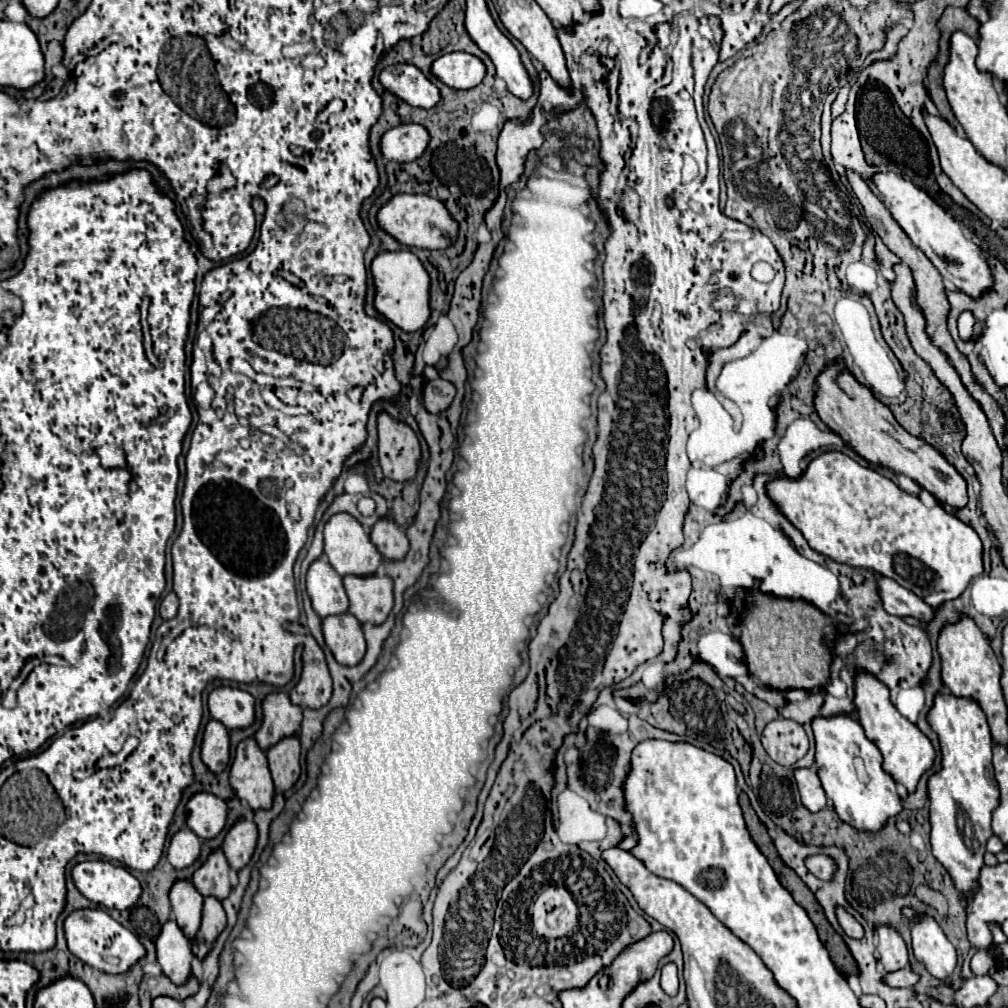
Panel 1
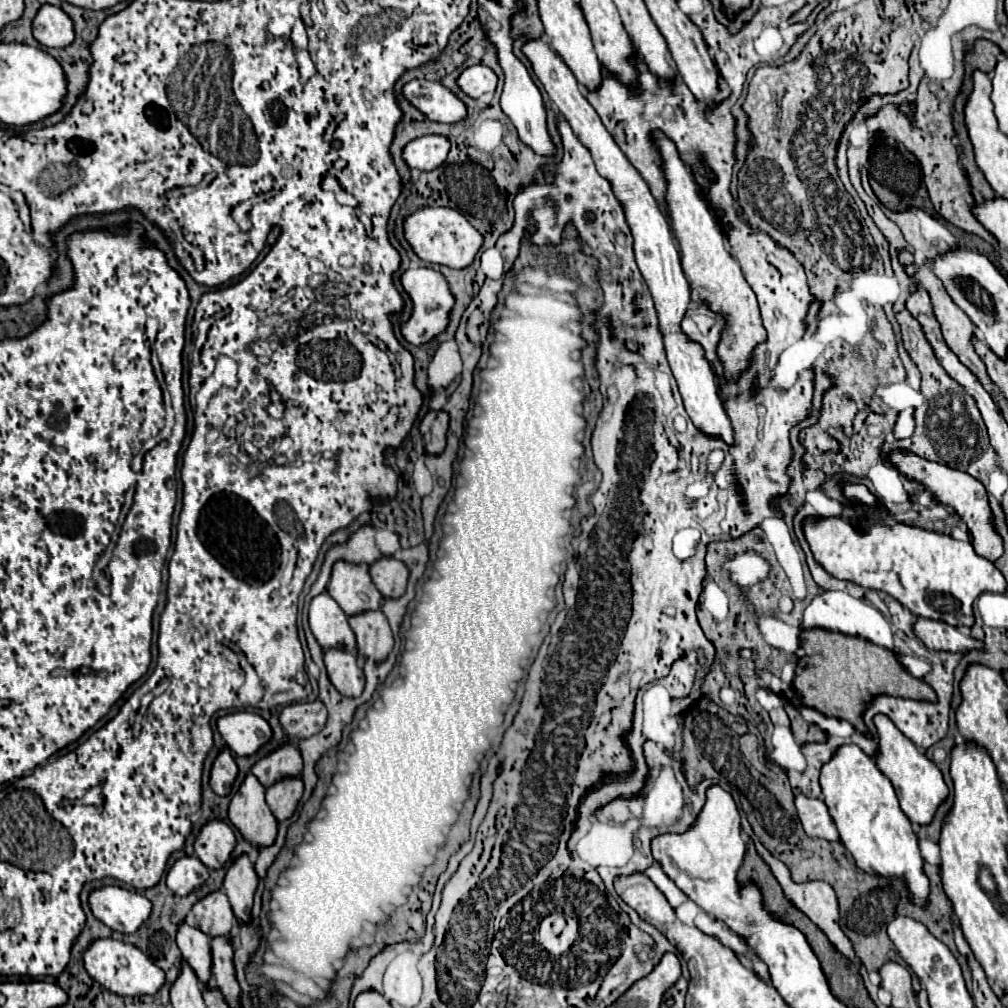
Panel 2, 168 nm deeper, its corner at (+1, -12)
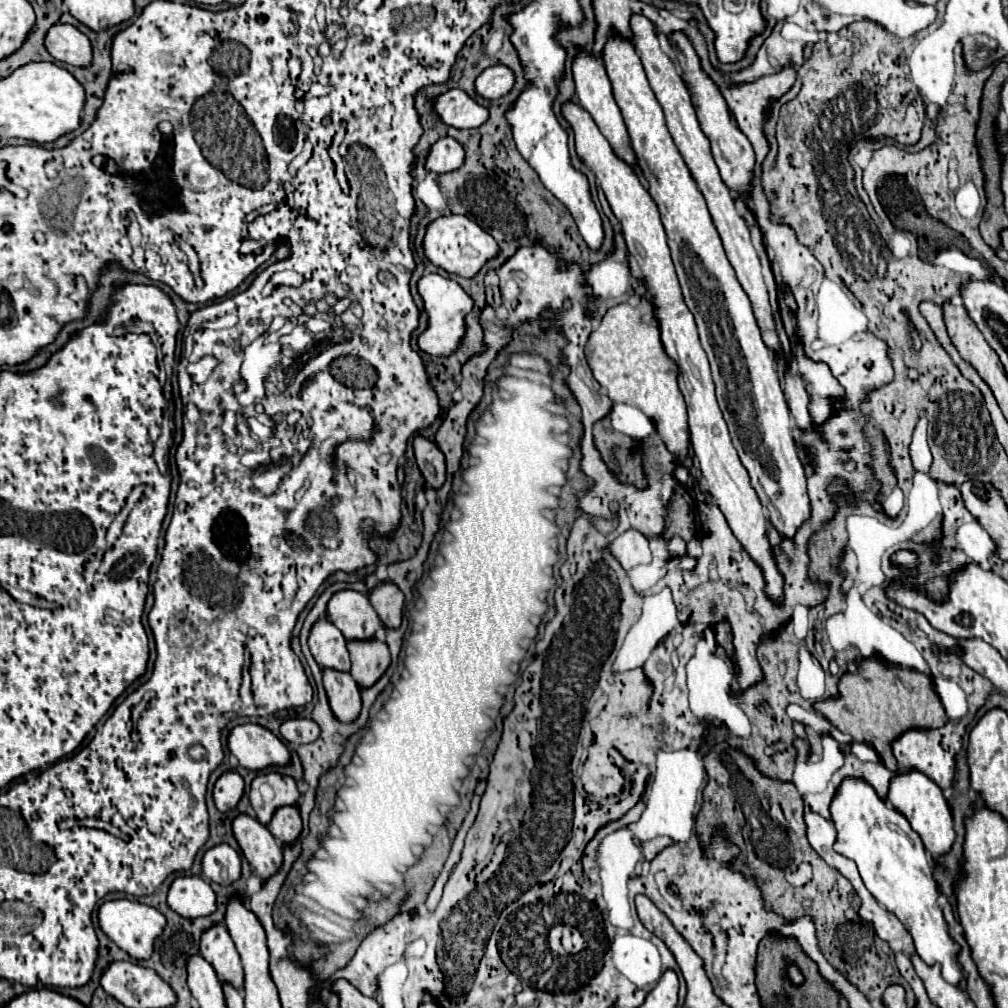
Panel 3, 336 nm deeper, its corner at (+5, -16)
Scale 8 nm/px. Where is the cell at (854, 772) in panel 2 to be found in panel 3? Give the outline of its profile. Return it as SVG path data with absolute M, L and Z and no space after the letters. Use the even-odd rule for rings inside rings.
M847 778L831 804L831 818L837 828L835 850L851 858L863 878L863 884L873 898L893 912L913 938L915 954L927 964L941 968L941 976L961 986L965 982L963 966L959 964L961 946L951 938L941 908L937 908L939 886L933 878L933 864L927 860L927 852L917 832L895 810L889 808L877 792L859 778Z

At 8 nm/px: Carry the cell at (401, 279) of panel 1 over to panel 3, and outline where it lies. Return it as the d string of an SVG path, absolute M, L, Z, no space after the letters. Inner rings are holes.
M425 274L419 280L419 294L423 296L425 310L429 314L429 328L419 336L419 348L431 356L451 356L461 346L467 324L465 316L473 310L473 298L451 278L439 274Z

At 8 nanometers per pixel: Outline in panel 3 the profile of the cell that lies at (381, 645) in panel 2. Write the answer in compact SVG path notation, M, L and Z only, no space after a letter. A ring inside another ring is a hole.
M377 638L351 640L347 648L351 654L351 676L359 688L371 688L391 664L387 644L381 644Z

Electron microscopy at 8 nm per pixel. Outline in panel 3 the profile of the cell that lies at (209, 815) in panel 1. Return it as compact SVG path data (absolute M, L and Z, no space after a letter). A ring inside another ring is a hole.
M219 844L203 856L203 876L217 884L233 884L241 878L241 858L229 844Z

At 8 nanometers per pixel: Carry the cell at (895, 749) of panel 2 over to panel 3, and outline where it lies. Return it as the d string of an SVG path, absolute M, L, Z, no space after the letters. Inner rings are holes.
M911 772L911 774L899 774L891 780L891 788L889 788L889 802L891 806L901 812L907 822L911 824L911 828L921 836L925 848L929 850L931 858L941 858L945 854L949 854L953 842L955 842L955 830L953 830L953 818L951 818L951 810L943 798L941 788L929 780L925 774L921 772Z

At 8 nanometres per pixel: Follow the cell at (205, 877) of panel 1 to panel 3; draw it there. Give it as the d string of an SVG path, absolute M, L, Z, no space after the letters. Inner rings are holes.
M223 922L203 932L201 956L213 966L223 984L231 984L235 990L243 988L243 966Z

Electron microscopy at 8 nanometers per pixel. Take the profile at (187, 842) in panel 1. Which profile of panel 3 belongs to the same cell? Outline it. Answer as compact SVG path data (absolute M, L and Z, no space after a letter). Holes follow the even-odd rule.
M179 876L169 888L169 908L183 918L209 916L217 910L215 892L201 876Z

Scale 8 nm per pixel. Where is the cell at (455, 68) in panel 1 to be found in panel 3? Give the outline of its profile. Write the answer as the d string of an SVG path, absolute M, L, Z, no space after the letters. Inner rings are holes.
M491 66L483 70L475 82L477 94L487 98L487 100L497 100L503 98L515 84L515 74L507 66Z

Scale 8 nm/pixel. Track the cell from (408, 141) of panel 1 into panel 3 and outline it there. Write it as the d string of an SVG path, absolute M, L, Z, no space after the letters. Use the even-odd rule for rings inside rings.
M445 136L433 144L427 158L427 168L437 174L453 172L463 164L463 156L465 156L463 146L455 138Z

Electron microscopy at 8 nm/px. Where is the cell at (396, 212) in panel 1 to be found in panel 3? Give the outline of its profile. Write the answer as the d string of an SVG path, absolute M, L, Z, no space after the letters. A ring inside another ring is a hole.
M441 216L435 222L431 222L427 228L425 254L435 266L447 270L449 274L475 278L477 272L489 260L497 258L501 252L499 252L499 244L495 244L495 238L483 232L483 228L479 228L479 224L475 224L467 216Z

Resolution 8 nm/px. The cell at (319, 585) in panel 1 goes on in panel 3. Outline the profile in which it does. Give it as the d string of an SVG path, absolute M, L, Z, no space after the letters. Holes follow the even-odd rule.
M321 618L309 636L309 648L319 664L319 668L335 668L339 672L349 672L349 652L343 634L327 620Z

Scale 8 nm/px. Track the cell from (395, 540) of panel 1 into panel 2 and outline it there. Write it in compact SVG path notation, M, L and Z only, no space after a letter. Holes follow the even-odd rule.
M383 556L383 558L375 560L369 566L369 572L371 572L371 578L373 578L375 586L379 588L379 592L385 598L389 598L389 596L397 598L397 596L401 596L405 592L409 570L401 560Z

